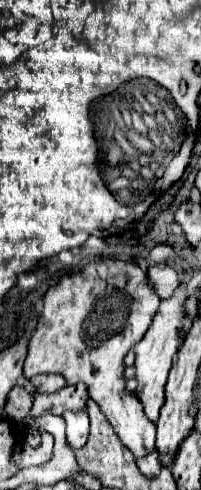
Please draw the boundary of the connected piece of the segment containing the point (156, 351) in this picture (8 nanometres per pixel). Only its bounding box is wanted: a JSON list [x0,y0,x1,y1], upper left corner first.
[135,284,185,422]

